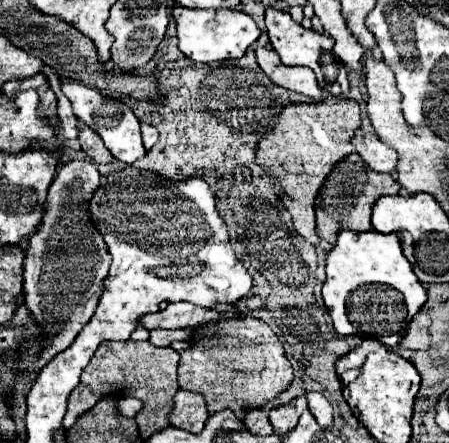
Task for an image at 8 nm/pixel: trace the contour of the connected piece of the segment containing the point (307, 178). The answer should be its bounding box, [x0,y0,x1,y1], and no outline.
[256,97,360,245]

